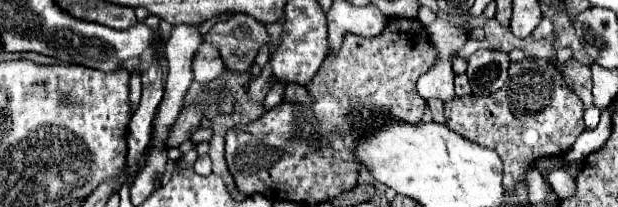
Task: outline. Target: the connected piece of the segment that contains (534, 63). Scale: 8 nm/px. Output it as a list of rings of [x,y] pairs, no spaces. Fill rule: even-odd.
[[[543,58],[511,62],[509,80],[491,96],[463,96],[445,104],[447,126],[475,144],[495,150],[503,160],[503,184],[513,188],[525,178],[525,168],[541,156],[561,156],[585,130],[583,102],[565,84],[563,74]]]

